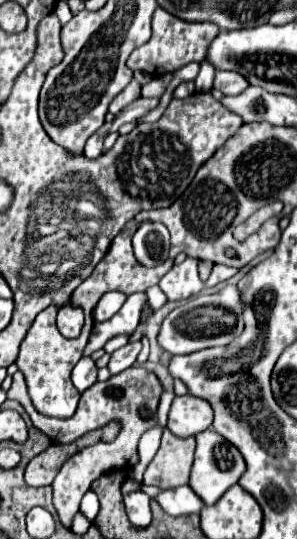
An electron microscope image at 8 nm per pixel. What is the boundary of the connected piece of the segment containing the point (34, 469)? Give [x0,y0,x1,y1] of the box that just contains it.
[24,442,78,486]

